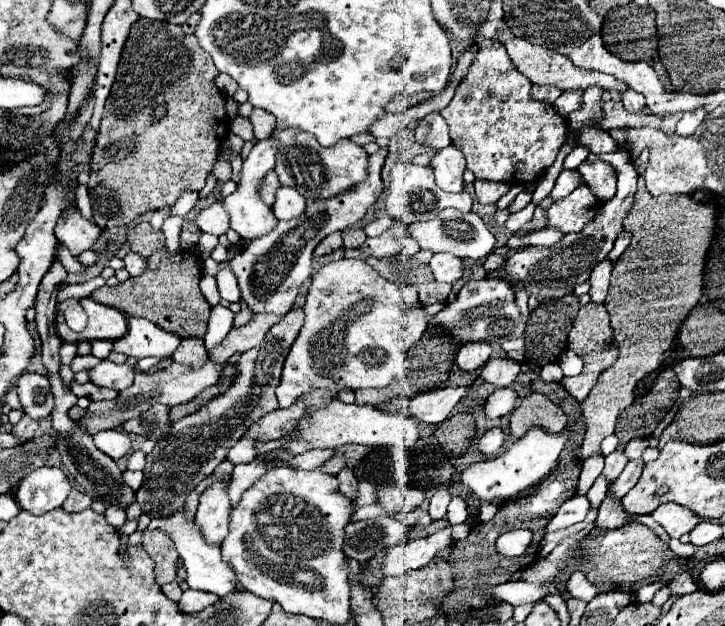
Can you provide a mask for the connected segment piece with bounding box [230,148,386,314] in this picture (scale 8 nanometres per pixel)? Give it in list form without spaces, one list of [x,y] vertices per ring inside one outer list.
[[[386,148],[370,156],[368,180],[358,190],[352,190],[342,198],[330,198],[326,202],[306,202],[306,212],[302,216],[298,216],[296,220],[278,222],[274,234],[258,238],[258,242],[248,242],[248,246],[236,258],[232,258],[234,266],[230,270],[238,280],[242,298],[254,312],[286,314],[292,308],[300,284],[312,274],[312,252],[318,242],[336,230],[356,226],[366,210],[376,202],[378,194],[382,192],[380,168],[384,164],[384,158]]]

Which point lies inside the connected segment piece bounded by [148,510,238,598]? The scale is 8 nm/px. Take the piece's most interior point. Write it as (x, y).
(206, 570)

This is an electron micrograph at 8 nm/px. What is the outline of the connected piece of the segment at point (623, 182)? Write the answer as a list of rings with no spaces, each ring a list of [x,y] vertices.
[[[618,150],[614,153],[590,153],[587,160],[592,160],[592,162],[594,160],[604,160],[604,162],[614,166],[614,170],[618,174],[616,196],[604,204],[602,218],[590,222],[590,226],[586,226],[586,230],[582,230],[578,234],[566,234],[558,244],[554,244],[550,248],[526,246],[524,250],[512,254],[498,270],[494,270],[494,274],[500,274],[496,278],[508,282],[514,292],[516,292],[516,286],[520,282],[520,286],[526,286],[528,294],[534,292],[534,296],[538,296],[542,302],[564,298],[566,294],[570,294],[574,290],[576,284],[582,284],[582,282],[588,280],[590,270],[600,260],[604,260],[608,256],[618,232],[624,230],[622,223],[626,214],[632,208],[634,192],[636,192],[636,168],[634,168],[634,162],[630,158],[630,152],[628,150]]]

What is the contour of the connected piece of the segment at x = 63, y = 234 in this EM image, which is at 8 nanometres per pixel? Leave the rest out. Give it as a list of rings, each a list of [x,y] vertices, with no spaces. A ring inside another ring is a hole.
[[[72,212],[68,218],[60,218],[56,224],[56,238],[78,258],[84,250],[92,248],[100,236],[100,228],[94,222],[80,216],[80,212]]]

